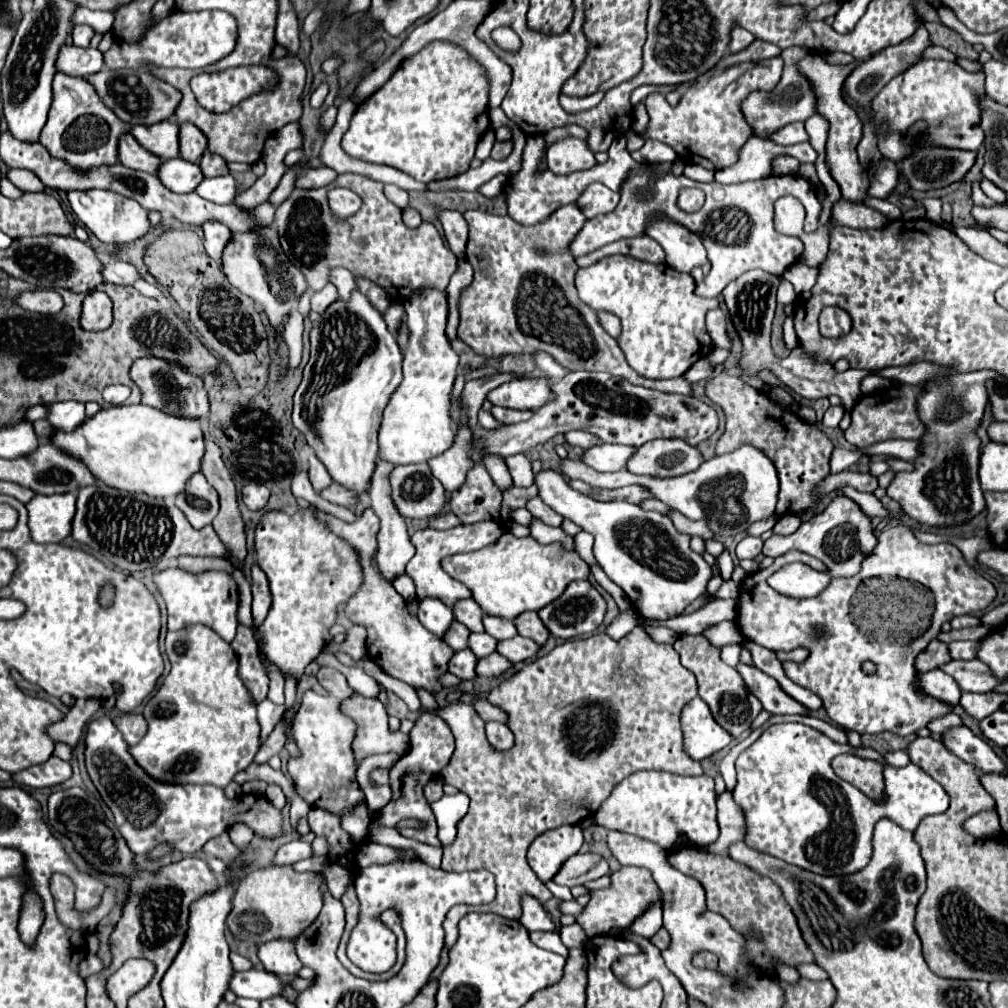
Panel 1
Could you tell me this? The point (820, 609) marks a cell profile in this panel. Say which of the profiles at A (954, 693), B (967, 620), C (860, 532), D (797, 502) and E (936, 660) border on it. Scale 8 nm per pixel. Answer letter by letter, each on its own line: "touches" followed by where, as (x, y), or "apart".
A: touches (929, 694)
B: touches (965, 613)
C: touches (860, 563)
D: apart
E: touches (919, 654)

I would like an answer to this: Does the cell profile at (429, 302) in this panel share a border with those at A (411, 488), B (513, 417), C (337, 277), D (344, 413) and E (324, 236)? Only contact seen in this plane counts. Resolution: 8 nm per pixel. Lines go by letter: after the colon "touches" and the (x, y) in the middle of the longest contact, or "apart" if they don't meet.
A: touches (411, 463)
B: apart
C: apart
D: touches (387, 404)
E: touches (422, 289)

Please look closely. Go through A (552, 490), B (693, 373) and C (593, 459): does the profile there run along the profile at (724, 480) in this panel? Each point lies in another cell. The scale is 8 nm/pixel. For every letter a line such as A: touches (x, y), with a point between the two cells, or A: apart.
A: touches (564, 475)
B: apart
C: touches (600, 471)

